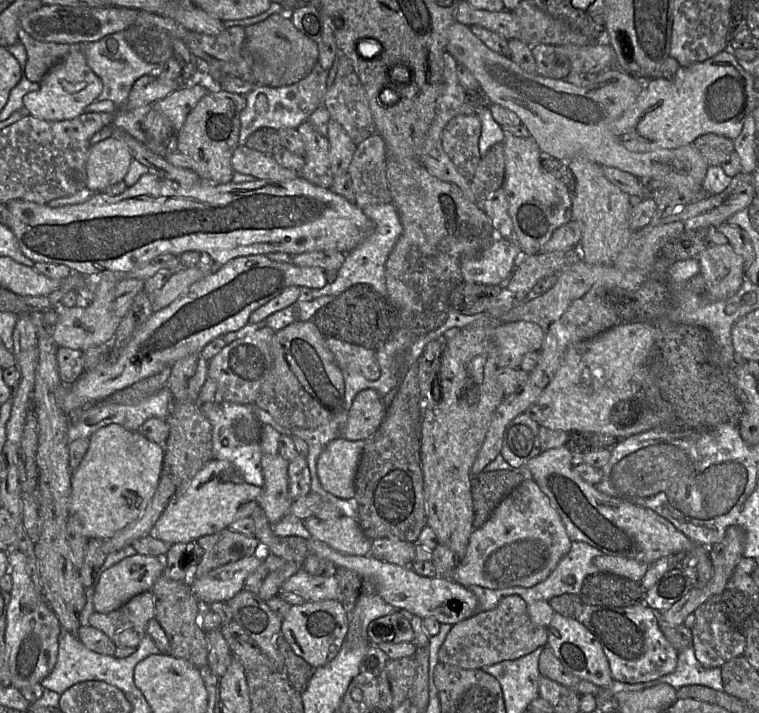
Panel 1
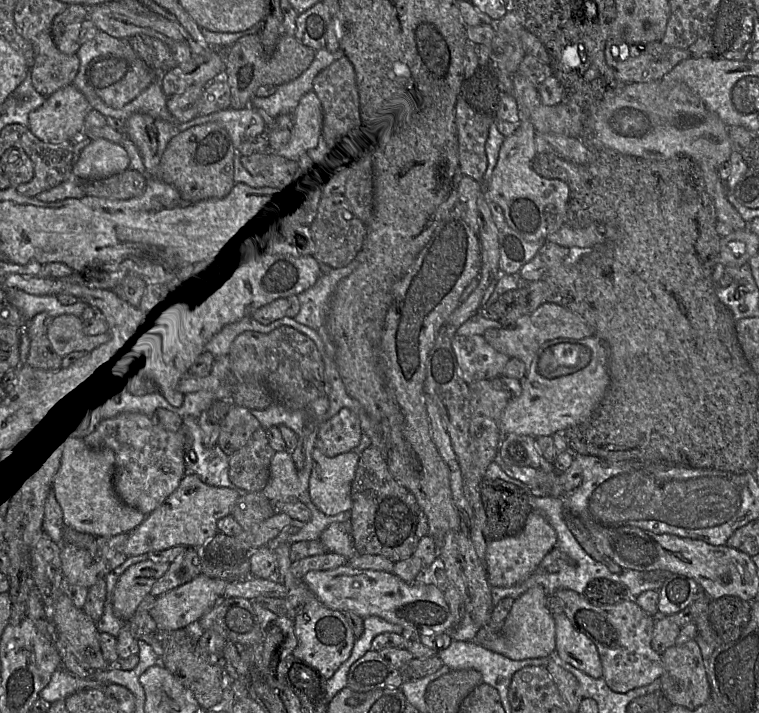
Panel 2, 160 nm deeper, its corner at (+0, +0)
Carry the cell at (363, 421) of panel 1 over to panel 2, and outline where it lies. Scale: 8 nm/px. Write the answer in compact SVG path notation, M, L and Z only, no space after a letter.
M348 408L319 425L316 448L325 456L334 457L353 451L361 441L363 432L358 416Z

